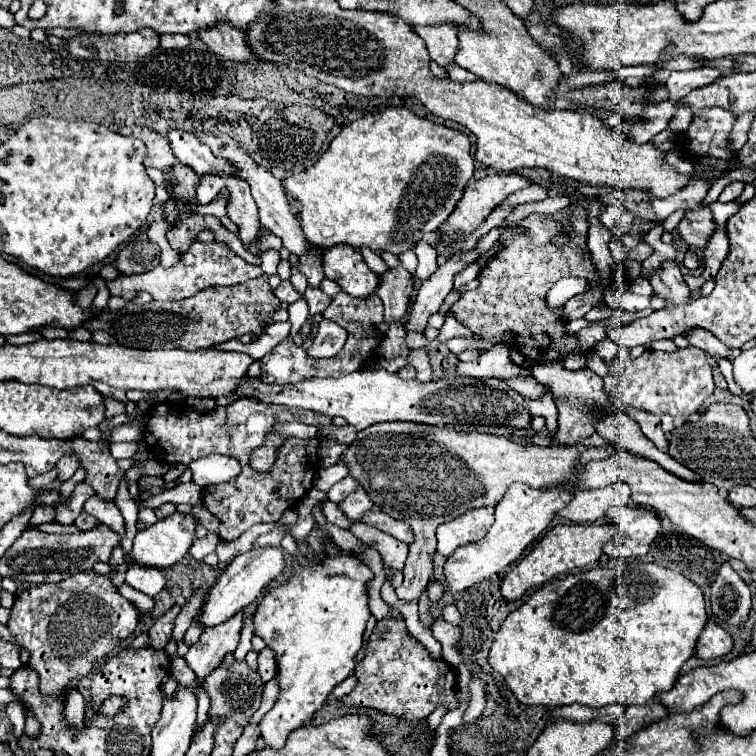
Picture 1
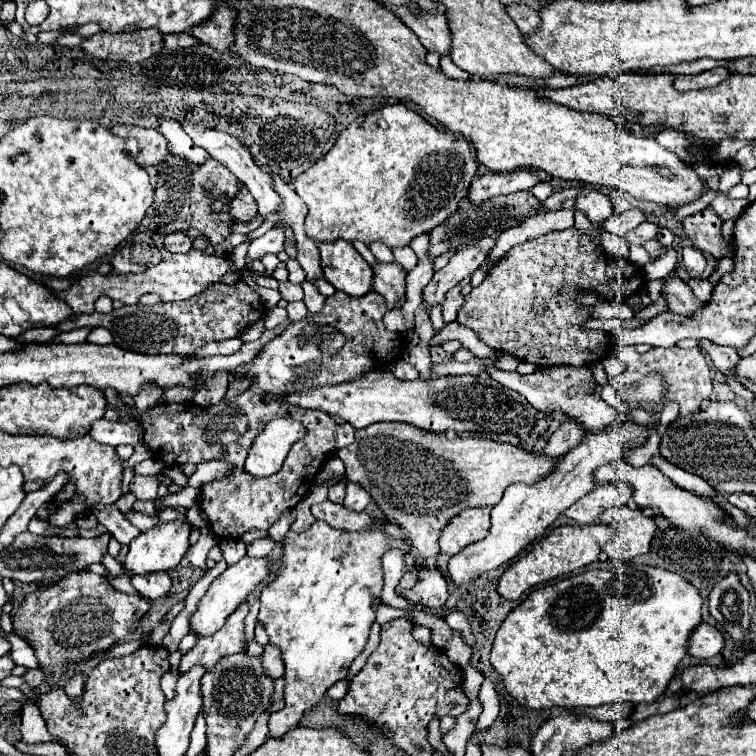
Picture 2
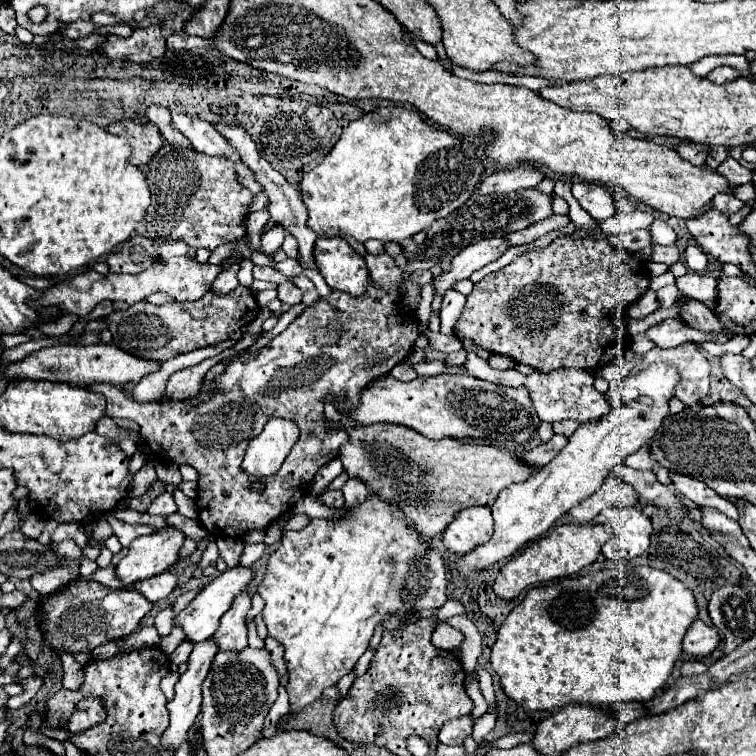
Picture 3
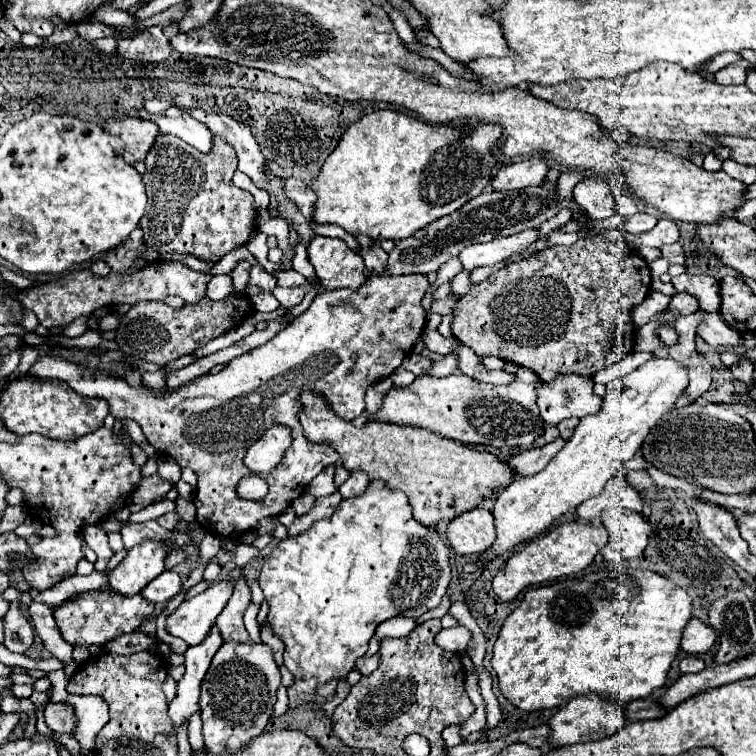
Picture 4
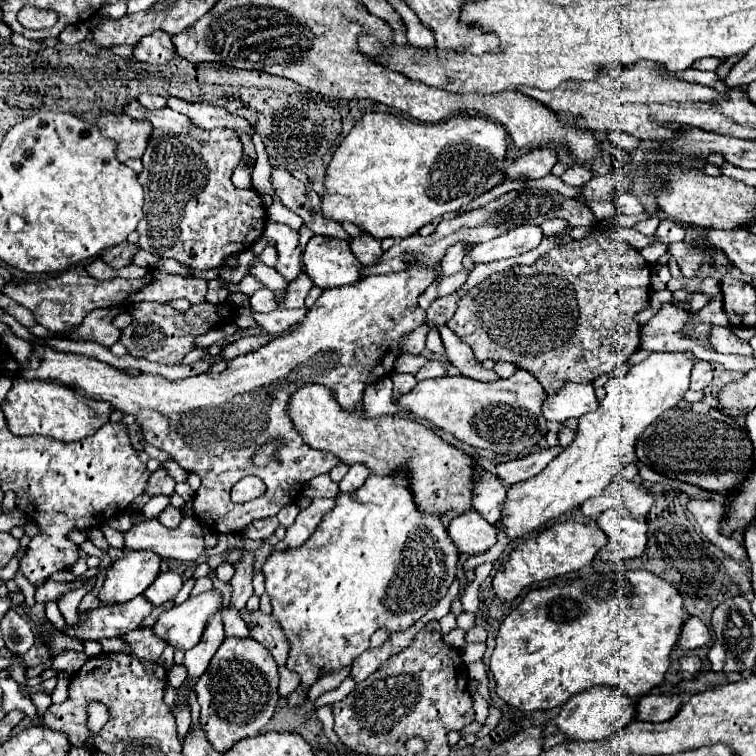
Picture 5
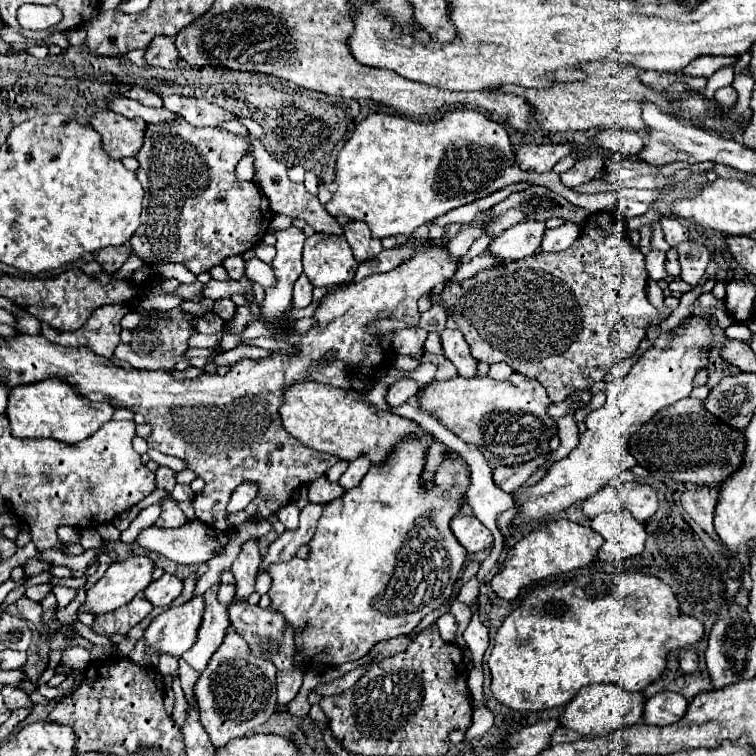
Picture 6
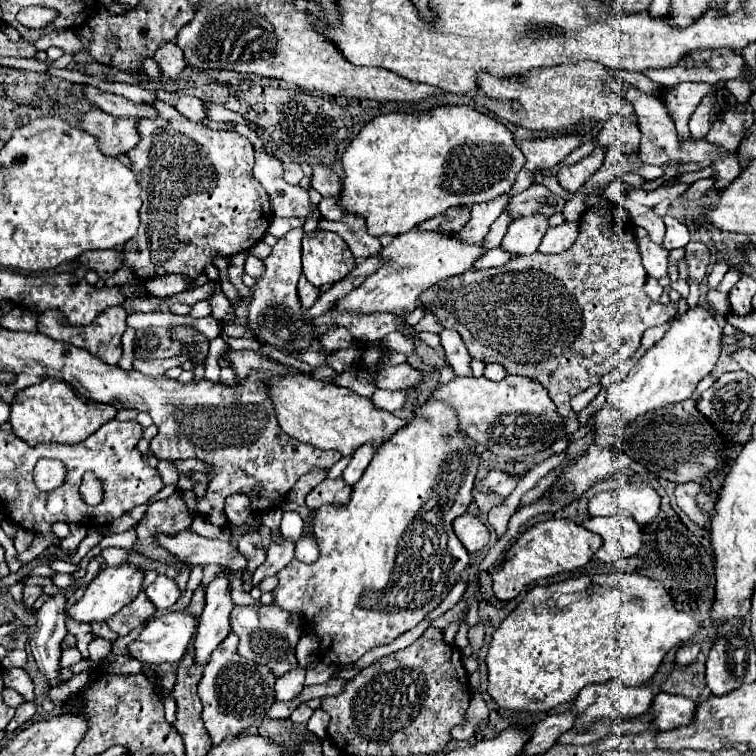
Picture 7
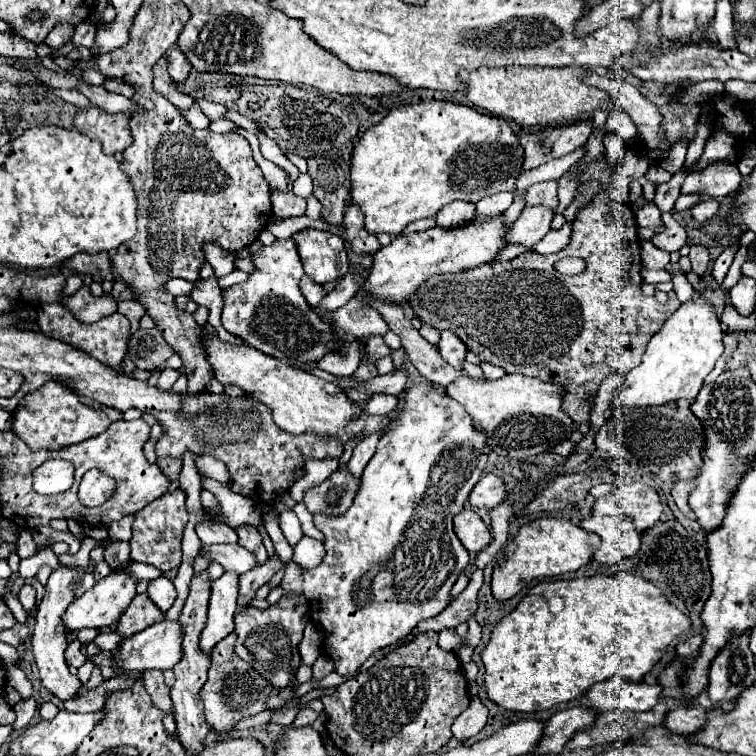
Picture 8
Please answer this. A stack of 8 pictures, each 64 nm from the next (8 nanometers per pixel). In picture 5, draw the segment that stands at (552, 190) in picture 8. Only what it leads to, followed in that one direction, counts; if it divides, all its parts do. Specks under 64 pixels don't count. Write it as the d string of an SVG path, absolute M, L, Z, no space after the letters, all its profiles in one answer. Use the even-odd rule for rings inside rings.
M522 188L522 190L512 190L508 194L502 194L500 198L494 198L492 202L488 202L482 208L474 208L468 212L462 212L454 218L442 218L434 232L426 238L422 236L408 236L400 242L396 242L390 250L384 252L384 256L380 258L378 264L374 266L366 266L362 268L362 274L392 274L392 272L402 272L408 270L412 266L424 266L424 268L436 268L442 258L446 256L446 250L458 242L472 246L478 242L488 242L496 236L502 236L506 232L510 232L516 226L526 226L526 224L534 224L540 226L546 218L564 218L568 220L570 226L594 226L596 218L590 212L588 206L580 204L576 198L564 198L558 192L552 190L538 190L538 188Z

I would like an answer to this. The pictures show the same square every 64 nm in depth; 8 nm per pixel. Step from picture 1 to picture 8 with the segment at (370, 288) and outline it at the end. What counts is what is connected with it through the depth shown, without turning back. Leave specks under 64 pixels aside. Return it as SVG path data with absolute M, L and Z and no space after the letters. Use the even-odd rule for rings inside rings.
M306 228L292 236L296 240L304 272L316 282L326 284L334 282L338 278L344 278L344 274L350 270L350 260L344 250L344 240L332 232Z

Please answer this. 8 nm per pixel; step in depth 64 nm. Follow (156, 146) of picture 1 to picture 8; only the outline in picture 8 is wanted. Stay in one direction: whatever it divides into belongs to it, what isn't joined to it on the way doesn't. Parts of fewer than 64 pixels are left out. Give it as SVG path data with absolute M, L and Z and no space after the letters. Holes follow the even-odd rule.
M96 106L78 110L74 126L90 138L98 138L106 154L124 152L134 140L126 114L106 114L102 108Z

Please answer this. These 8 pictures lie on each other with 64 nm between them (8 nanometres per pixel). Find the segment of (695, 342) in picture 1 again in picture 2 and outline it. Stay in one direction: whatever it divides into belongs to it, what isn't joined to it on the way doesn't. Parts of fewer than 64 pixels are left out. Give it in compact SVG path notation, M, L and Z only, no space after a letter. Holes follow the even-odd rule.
M698 340L700 342L700 350L704 350L710 360L714 362L714 366L726 374L726 372L732 372L734 374L734 366L736 366L736 360L740 360L738 352L734 348L728 348L728 346L720 346L720 344L714 344L710 340Z

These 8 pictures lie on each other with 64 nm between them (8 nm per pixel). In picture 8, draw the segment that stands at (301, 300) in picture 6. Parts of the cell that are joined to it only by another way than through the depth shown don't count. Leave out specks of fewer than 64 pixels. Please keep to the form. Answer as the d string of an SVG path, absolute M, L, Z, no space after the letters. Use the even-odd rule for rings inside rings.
M302 276L300 290L302 290L310 308L316 308L316 304L324 298L324 288L318 286L318 284L312 284L312 280L308 280L308 276Z

